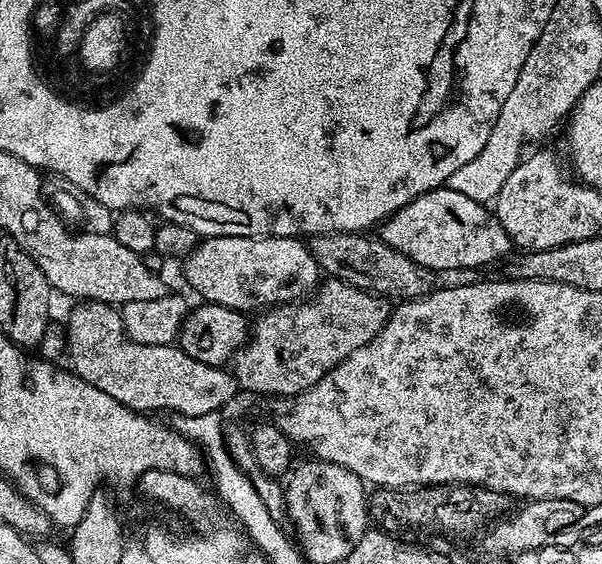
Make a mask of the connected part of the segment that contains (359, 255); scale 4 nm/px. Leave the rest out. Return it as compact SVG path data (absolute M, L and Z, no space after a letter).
M327 232L321 236L313 236L307 246L314 254L321 273L333 280L340 280L373 296L387 298L392 302L417 300L430 291L429 273L417 266L406 254L394 250L394 246L386 246L379 235L362 232Z

